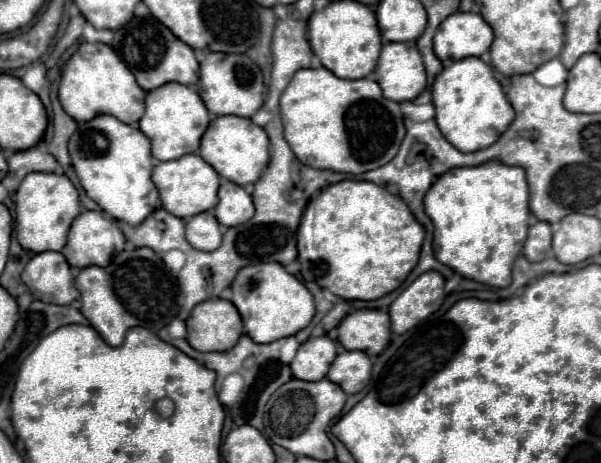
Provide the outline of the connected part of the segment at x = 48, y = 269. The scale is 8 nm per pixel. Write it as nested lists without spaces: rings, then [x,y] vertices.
[[[61,252],[35,254],[29,260],[29,264],[25,266],[21,280],[27,284],[27,288],[31,288],[33,296],[39,300],[53,302],[53,304],[71,304],[73,300],[81,301],[81,292],[79,292],[79,288],[75,288],[77,277],[73,279],[71,267]]]

